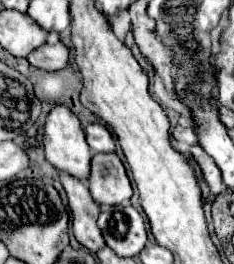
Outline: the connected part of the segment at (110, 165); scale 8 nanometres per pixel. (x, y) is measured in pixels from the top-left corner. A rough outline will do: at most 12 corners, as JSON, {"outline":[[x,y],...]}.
{"outline":[[116,154],[92,158],[90,194],[98,204],[130,200],[132,186]]}

